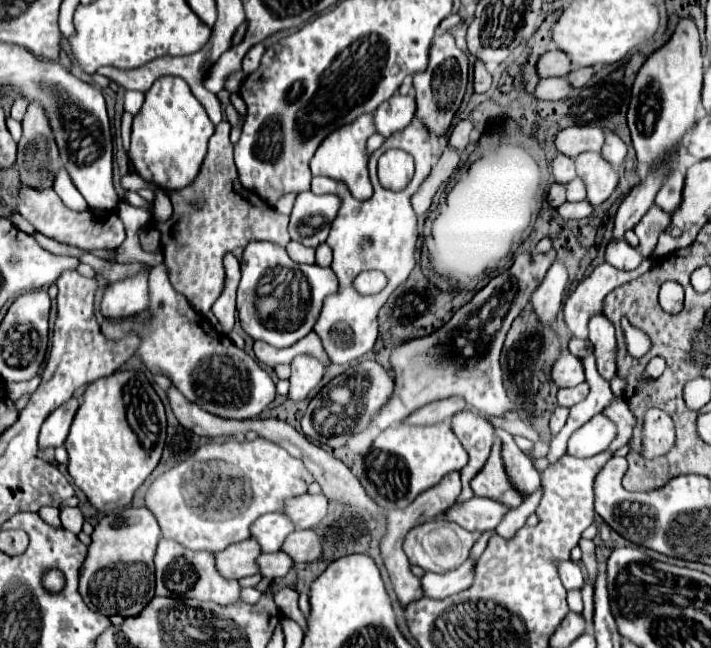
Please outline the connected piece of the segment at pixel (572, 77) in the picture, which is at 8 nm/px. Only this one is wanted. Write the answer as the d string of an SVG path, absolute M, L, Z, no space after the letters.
M579 68L579 70L573 70L567 78L575 88L581 88L589 82L589 78L593 78L593 74L595 74L595 68Z

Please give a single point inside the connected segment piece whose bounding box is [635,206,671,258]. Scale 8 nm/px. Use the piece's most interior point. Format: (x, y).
(655, 221)

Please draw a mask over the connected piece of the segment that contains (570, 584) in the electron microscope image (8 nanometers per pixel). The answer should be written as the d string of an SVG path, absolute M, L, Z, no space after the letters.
M561 562L561 566L559 566L559 576L561 576L563 586L565 586L567 590L583 590L583 586L585 586L581 568L579 568L575 562Z

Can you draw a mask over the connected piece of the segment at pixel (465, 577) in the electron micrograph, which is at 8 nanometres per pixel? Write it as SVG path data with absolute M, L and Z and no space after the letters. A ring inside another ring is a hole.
M469 558L467 562L463 562L459 568L445 572L445 574L435 574L435 572L427 572L421 578L421 584L425 588L425 596L429 598L447 598L451 594L457 594L465 588L469 588L473 584L473 566L477 564L477 560Z

